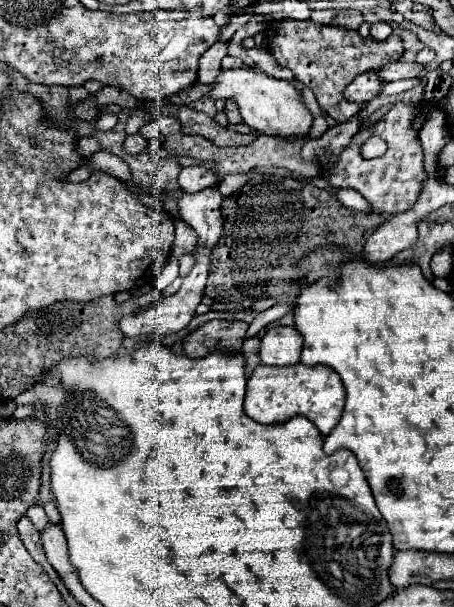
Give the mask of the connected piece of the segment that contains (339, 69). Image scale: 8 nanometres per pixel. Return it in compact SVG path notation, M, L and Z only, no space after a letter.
M283 20L275 38L269 42L269 52L275 60L283 66L293 70L295 80L303 82L311 88L323 114L331 116L337 122L345 122L361 112L361 104L347 102L343 98L343 90L347 84L361 72L375 68L377 64L387 64L397 60L403 54L403 42L397 34L391 34L383 42L375 42L373 38L363 40L357 32L339 28L339 26L325 26L315 24L311 20Z

